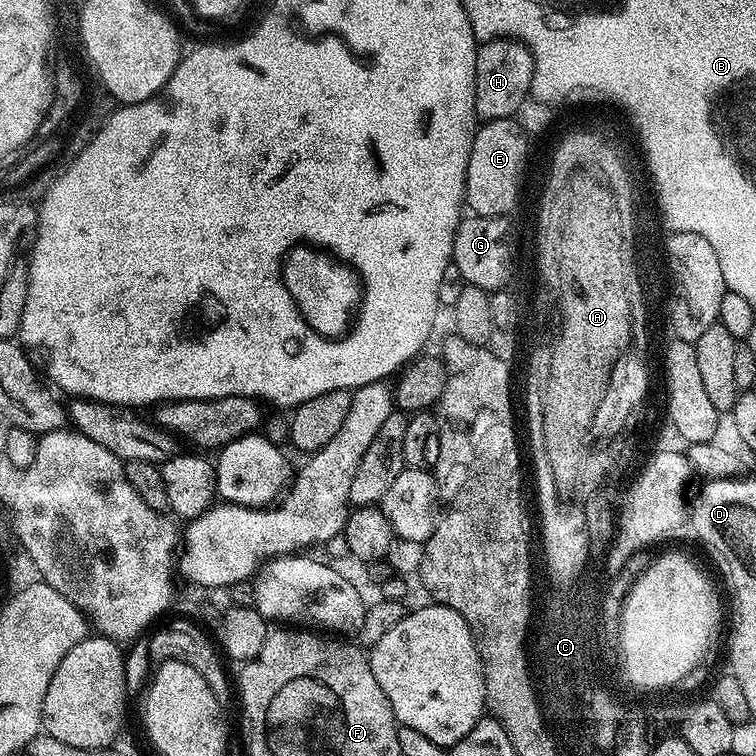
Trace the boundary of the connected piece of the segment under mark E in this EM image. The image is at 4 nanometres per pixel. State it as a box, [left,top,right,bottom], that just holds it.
[464,119,529,216]

